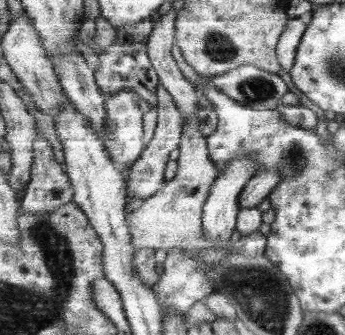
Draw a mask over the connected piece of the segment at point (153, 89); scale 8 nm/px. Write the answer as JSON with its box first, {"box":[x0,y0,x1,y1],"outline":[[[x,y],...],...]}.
{"box":[95,18,160,104],"outline":[[[150,18],[133,26],[117,28],[118,34],[115,44],[98,51],[99,68],[95,72],[97,84],[102,93],[109,99],[125,89],[137,91],[149,104],[158,104],[158,89],[160,78],[149,56],[148,40],[153,32],[155,22]]]}

